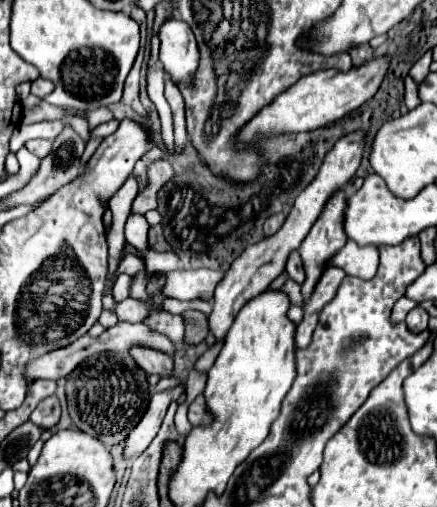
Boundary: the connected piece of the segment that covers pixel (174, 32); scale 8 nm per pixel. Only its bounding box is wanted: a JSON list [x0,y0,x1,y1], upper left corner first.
[159,18,199,84]

